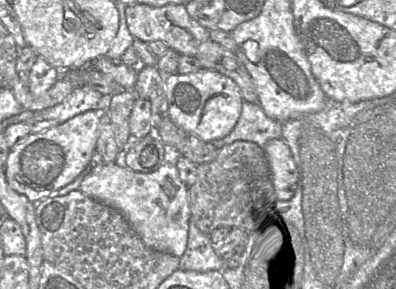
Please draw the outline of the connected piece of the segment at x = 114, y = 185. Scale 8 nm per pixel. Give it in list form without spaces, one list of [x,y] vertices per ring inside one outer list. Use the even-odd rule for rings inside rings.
[[[174,159],[152,173],[135,172],[122,162],[103,164],[92,169],[79,190],[119,211],[148,248],[178,258],[184,254],[190,223],[188,187],[181,181]]]

